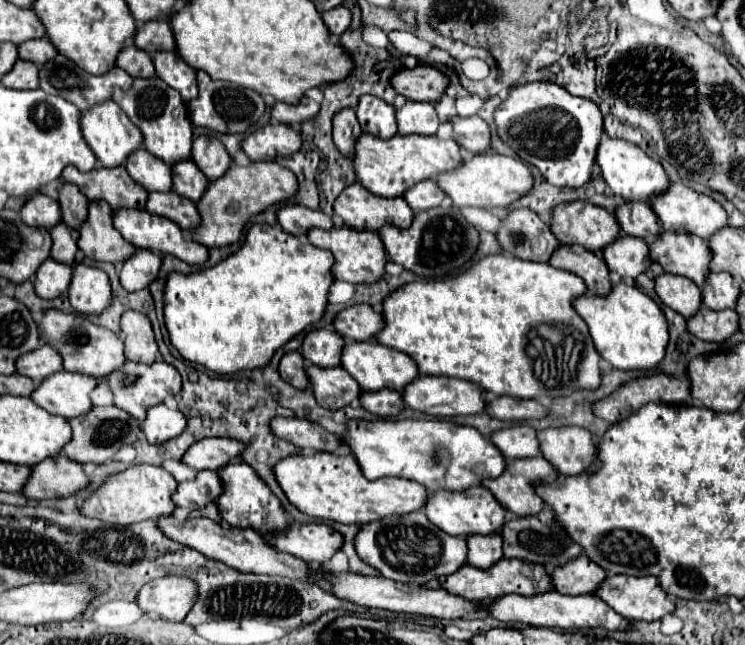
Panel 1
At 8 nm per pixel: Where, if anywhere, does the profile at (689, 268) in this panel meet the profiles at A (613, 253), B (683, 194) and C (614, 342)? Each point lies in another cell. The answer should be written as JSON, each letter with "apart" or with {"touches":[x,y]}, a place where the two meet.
{"A":{"touches":[649,253]},"B":{"touches":[686,231]},"C":"apart"}

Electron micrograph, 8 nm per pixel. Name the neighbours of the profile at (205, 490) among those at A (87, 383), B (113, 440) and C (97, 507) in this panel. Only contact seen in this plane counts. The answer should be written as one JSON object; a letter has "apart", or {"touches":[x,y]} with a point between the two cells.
{"A":"apart","B":"apart","C":{"touches":[172,498]}}

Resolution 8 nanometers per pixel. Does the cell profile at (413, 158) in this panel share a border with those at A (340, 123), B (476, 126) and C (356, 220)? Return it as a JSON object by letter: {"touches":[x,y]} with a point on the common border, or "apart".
{"A":{"touches":[353,144]},"B":{"touches":[459,146]},"C":{"touches":[373,193]}}

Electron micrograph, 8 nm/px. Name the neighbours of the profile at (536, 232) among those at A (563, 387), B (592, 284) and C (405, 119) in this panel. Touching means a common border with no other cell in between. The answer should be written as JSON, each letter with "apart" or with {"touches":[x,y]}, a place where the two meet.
{"A":{"touches":[522,258]},"B":{"touches":[552,253]},"C":"apart"}

